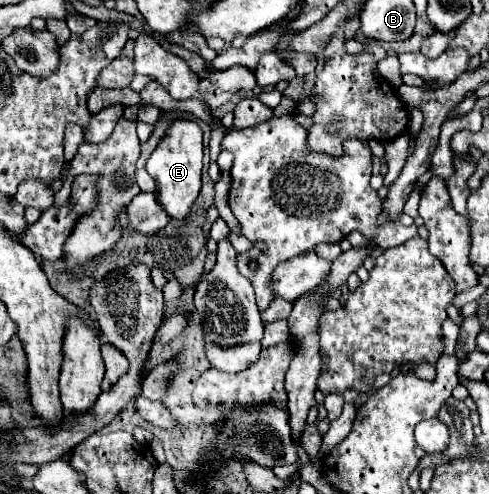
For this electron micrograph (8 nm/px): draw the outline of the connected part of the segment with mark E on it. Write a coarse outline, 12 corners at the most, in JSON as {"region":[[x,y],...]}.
{"region":[[177,120],[145,166],[169,218],[201,190],[203,132]]}

